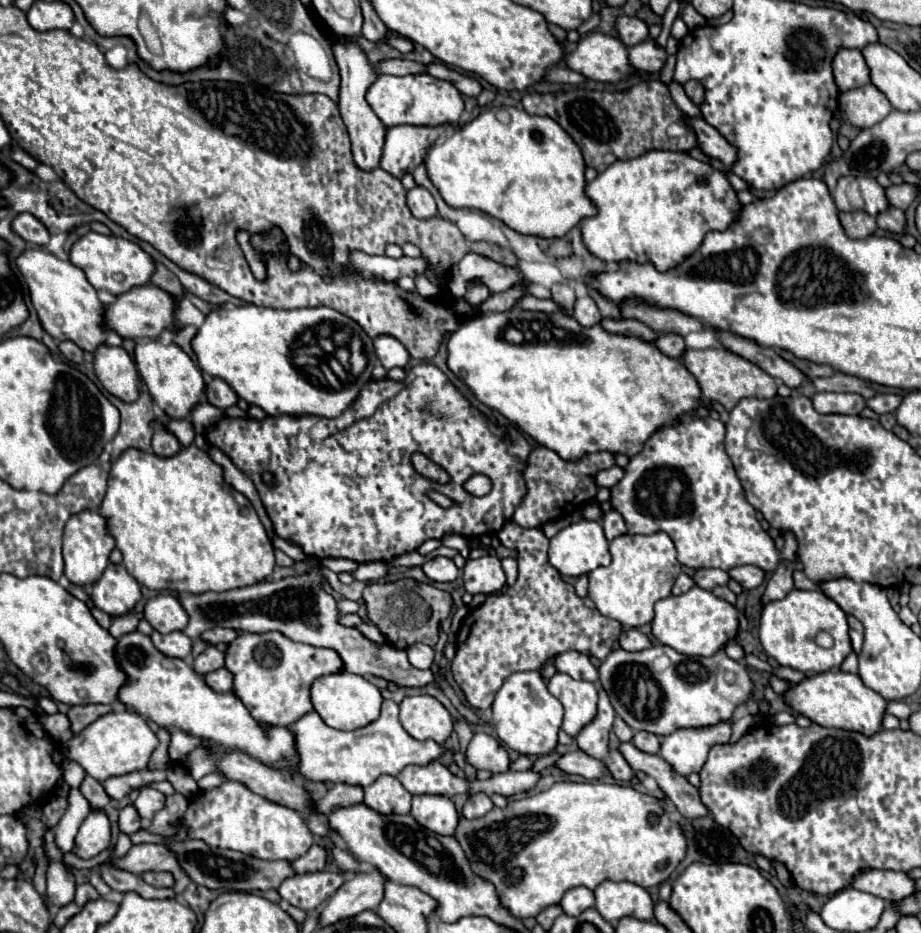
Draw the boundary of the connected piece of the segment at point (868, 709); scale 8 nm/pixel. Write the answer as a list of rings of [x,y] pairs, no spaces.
[[[828,670],[820,674],[810,674],[796,686],[790,686],[784,694],[782,700],[786,706],[796,710],[798,714],[808,716],[812,722],[824,726],[824,728],[842,728],[842,730],[854,730],[862,732],[866,736],[876,734],[884,716],[886,700],[876,694],[872,688],[868,688],[860,676],[848,674],[842,670]]]

